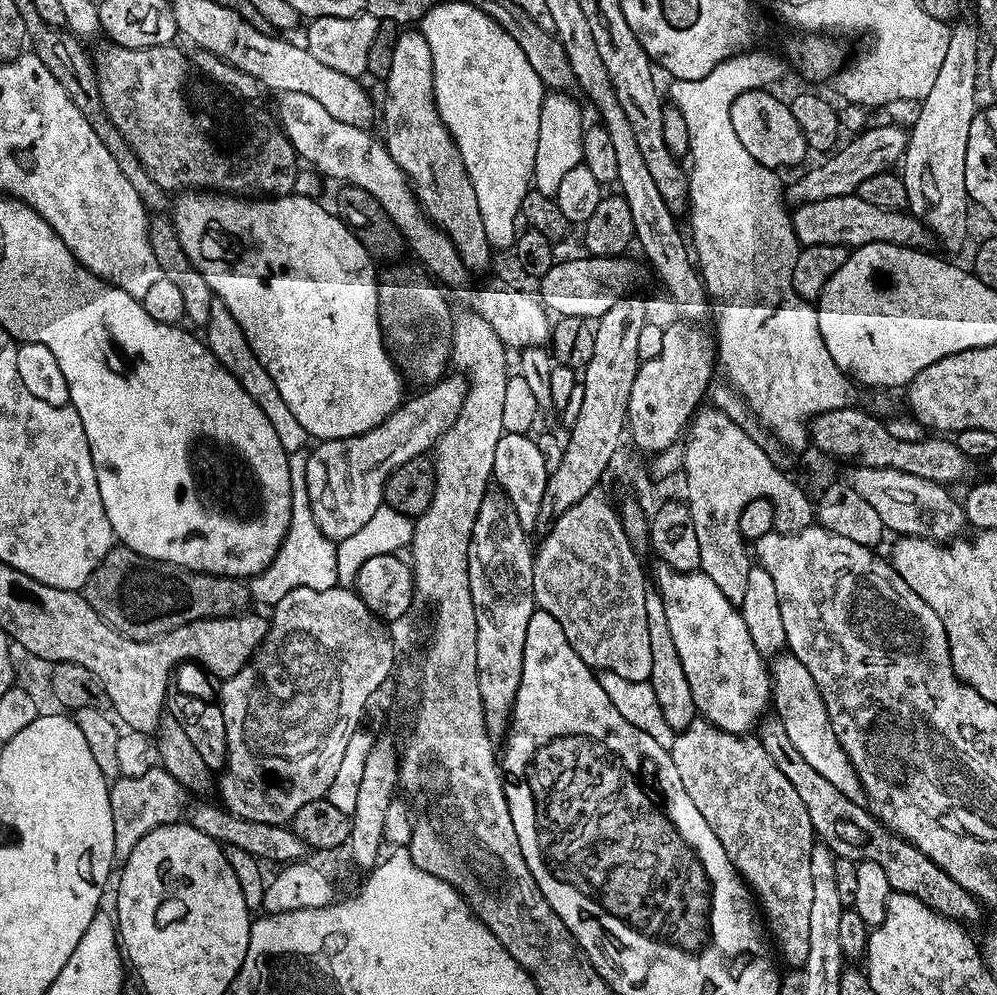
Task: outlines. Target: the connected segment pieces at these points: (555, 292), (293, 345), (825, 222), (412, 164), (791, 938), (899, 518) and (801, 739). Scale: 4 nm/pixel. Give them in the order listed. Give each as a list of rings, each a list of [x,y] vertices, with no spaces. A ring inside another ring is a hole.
[[[588,256],[584,260],[560,260],[553,263],[545,276],[539,277],[539,299],[549,313],[557,317],[578,315],[589,322],[595,321],[610,306],[633,291],[632,283],[639,278],[636,264],[624,256]]]
[[[188,190],[175,197],[170,208],[170,221],[176,230],[181,249],[185,251],[194,267],[205,276],[206,285],[212,291],[213,297],[221,300],[226,310],[234,314],[238,326],[244,332],[247,351],[256,356],[260,365],[266,370],[266,374],[270,374],[290,414],[294,414],[294,418],[298,418],[300,425],[308,431],[309,437],[317,441],[345,440],[368,432],[396,411],[406,396],[405,381],[388,347],[384,345],[384,334],[380,330],[380,280],[378,272],[376,276],[375,266],[377,265],[374,263],[374,258],[366,250],[366,246],[362,246],[362,242],[358,242],[356,235],[344,225],[339,215],[335,211],[327,212],[320,204],[322,203],[319,199],[300,197],[295,194],[275,198],[241,198],[236,194],[197,194],[195,191]]]
[[[855,194],[842,198],[822,198],[822,202],[805,202],[795,211],[791,213],[792,229],[796,239],[804,246],[842,244],[849,250],[867,244],[900,244],[904,248],[921,250],[929,247],[930,233],[921,220],[904,210],[874,206]]]
[[[419,30],[399,33],[386,87],[388,97],[384,100],[382,143],[390,158],[394,158],[407,176],[425,216],[450,238],[464,267],[469,270],[486,267],[492,260],[494,249],[488,244],[482,210],[478,210],[478,194],[474,194],[474,182],[470,182],[462,154],[458,154],[458,146],[438,114],[430,46]]]
[[[697,718],[673,739],[670,749],[672,761],[674,766],[678,766],[678,778],[682,778],[686,794],[690,794],[694,806],[698,806],[698,814],[702,814],[710,830],[718,834],[722,850],[726,850],[730,862],[744,877],[744,883],[759,900],[761,896],[759,907],[767,931],[774,941],[775,951],[776,948],[780,951],[779,959],[784,959],[788,966],[802,966],[810,950],[810,905],[814,898],[814,889],[810,883],[810,854],[814,843],[810,814],[806,814],[806,806],[802,806],[802,798],[798,798],[786,774],[782,774],[782,770],[770,762],[770,754],[766,754],[766,750],[755,739],[748,739],[752,738],[724,732],[707,720]]]
[[[853,467],[853,471],[846,476],[846,483],[866,502],[870,502],[870,507],[878,513],[878,518],[882,518],[885,529],[889,533],[896,532],[897,537],[917,536],[923,540],[935,540],[937,542],[951,542],[961,535],[960,532],[966,528],[964,518],[964,506],[959,499],[951,496],[949,489],[942,484],[935,484],[926,478],[914,478],[914,474],[906,474],[902,470],[890,470],[889,468],[862,468]]]
[[[777,654],[770,660],[770,700],[774,705],[775,715],[786,726],[786,735],[794,742],[794,746],[826,782],[838,786],[846,798],[860,802],[865,799],[864,788],[860,785],[858,774],[838,738],[834,734],[834,726],[830,726],[830,714],[822,702],[822,694],[818,690],[818,682],[802,662],[791,654]]]

